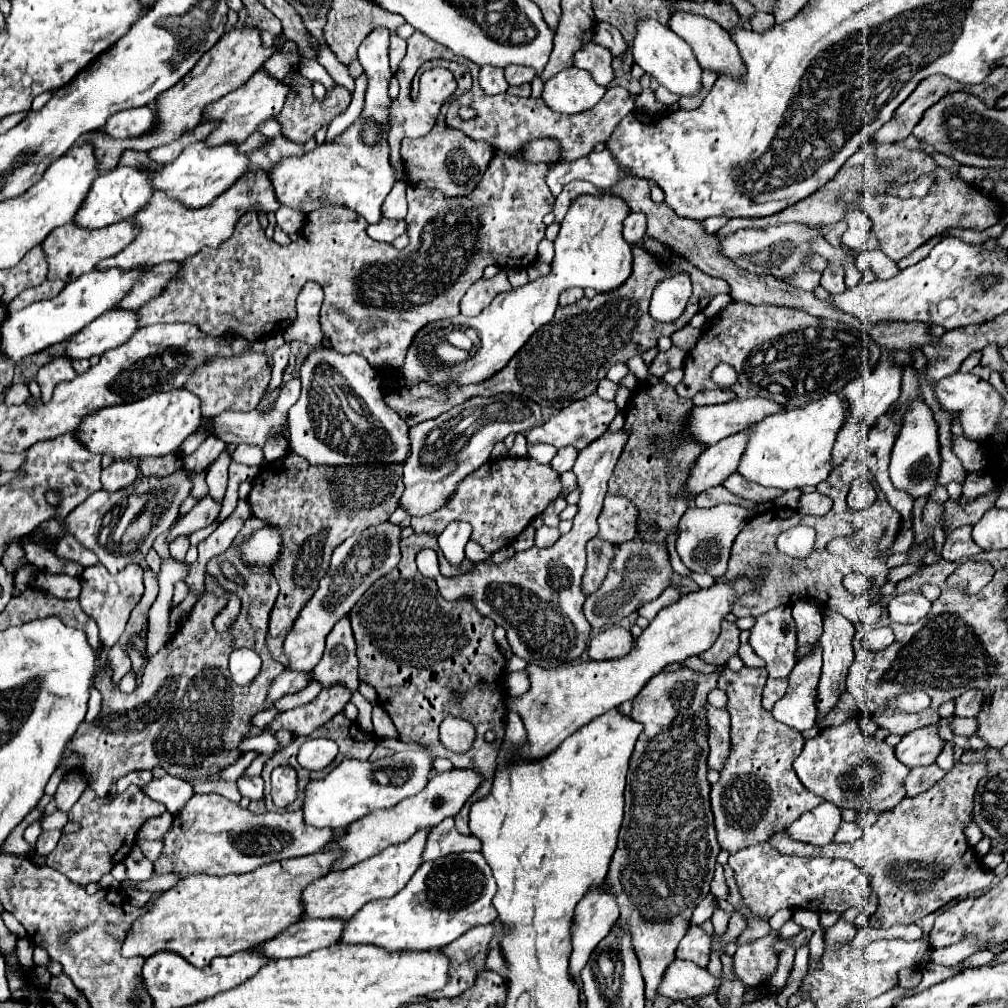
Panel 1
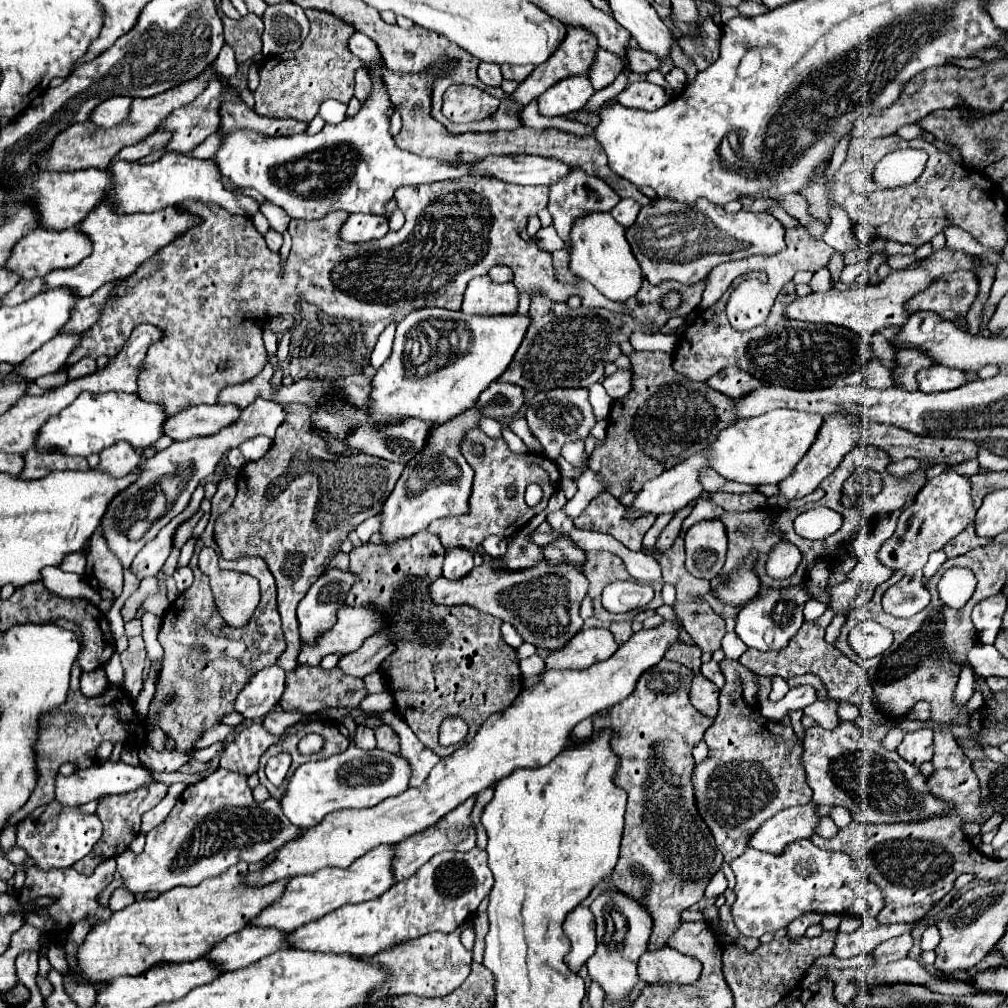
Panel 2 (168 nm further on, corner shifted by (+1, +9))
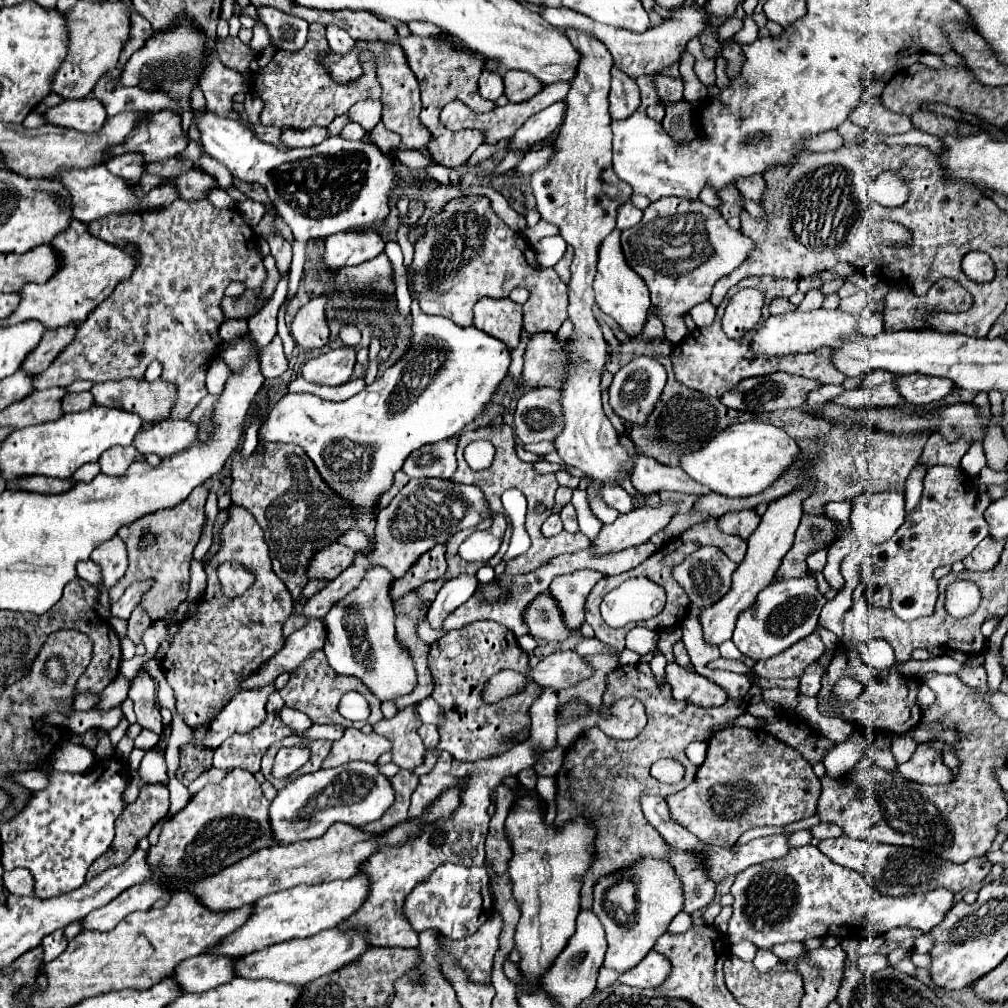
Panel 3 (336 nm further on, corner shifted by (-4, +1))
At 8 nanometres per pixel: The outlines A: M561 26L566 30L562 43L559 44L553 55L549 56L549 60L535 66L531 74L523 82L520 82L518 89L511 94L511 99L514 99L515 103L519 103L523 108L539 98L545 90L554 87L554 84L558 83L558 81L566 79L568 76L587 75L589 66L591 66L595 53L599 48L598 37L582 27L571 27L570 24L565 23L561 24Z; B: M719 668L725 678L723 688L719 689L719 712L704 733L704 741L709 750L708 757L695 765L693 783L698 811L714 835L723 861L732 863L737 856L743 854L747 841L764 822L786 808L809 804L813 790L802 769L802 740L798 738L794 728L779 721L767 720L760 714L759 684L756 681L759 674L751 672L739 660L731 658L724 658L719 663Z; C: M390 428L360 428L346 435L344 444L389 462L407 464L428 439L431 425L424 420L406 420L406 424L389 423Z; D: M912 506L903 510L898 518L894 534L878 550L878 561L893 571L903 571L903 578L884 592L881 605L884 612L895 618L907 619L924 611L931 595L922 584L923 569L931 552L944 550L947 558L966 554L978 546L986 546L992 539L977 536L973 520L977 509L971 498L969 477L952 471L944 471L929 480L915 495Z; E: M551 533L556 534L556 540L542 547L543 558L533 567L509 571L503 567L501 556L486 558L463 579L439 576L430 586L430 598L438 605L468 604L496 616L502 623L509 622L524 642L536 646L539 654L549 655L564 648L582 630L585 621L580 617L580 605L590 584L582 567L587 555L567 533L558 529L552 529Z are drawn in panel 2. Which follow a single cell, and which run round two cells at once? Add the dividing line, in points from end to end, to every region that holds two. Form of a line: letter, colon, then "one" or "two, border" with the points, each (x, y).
A: one
B: one
C: one
D: two, border (972, 523), (970, 522), (941, 548)
E: two, border (543, 557), (551, 563), (566, 561), (581, 566)

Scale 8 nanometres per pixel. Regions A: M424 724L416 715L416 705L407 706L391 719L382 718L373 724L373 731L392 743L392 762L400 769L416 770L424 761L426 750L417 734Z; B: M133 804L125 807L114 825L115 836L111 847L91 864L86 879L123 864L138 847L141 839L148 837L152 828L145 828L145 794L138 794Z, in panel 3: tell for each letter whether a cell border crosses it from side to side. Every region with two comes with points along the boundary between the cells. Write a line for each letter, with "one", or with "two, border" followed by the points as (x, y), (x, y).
A: one
B: one

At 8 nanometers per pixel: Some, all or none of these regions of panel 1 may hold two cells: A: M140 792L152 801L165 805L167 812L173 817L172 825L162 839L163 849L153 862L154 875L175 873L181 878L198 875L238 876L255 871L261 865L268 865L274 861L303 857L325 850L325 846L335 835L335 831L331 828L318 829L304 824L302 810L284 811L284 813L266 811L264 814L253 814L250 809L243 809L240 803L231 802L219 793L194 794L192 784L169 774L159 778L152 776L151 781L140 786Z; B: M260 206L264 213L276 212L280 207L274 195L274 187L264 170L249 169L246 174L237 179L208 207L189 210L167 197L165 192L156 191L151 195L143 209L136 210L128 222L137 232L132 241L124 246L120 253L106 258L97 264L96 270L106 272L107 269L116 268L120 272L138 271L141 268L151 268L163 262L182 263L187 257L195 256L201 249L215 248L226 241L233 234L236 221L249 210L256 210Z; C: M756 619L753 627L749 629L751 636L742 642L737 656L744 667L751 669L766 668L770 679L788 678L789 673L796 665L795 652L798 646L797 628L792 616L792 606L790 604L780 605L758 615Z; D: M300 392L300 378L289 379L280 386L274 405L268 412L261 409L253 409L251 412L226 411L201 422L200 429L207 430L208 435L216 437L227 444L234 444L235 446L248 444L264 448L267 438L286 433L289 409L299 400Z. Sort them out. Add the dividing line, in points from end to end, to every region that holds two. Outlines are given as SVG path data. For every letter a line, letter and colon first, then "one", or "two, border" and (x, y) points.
A: two, border (194, 794), (178, 812), (172, 814)
B: one
C: two, border (747, 640), (752, 650), (765, 663), (766, 667)
D: one

